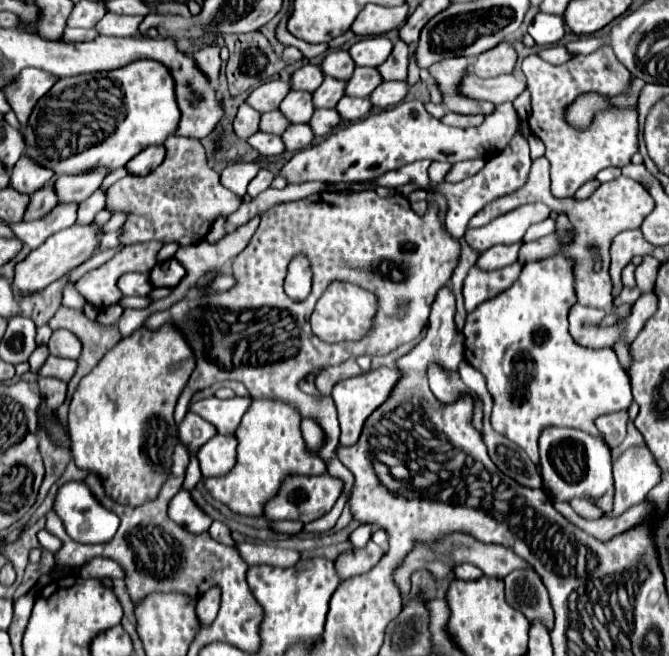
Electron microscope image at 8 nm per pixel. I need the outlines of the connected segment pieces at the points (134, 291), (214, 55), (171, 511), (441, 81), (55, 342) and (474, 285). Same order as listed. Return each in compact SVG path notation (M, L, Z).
M132 272L120 276L118 286L122 296L148 296L148 292L152 290L148 274L132 274Z
M202 46L198 52L194 52L194 60L200 64L198 68L210 76L212 82L218 80L218 72L220 72L220 46Z
M180 490L168 504L168 516L180 524L182 528L188 528L188 532L204 534L208 532L208 526L212 526L212 518L206 516L190 498L190 492Z
M450 58L430 66L430 76L436 80L438 90L444 96L444 106L458 114L490 114L494 110L492 102L472 100L460 96L460 80L468 72L468 58Z
M58 328L54 330L50 342L48 342L50 354L60 356L60 358L78 358L82 352L82 342L78 336L72 336L72 332Z
M476 266L470 268L466 280L464 280L464 308L466 312L472 312L480 302L490 298L490 272L482 272Z

